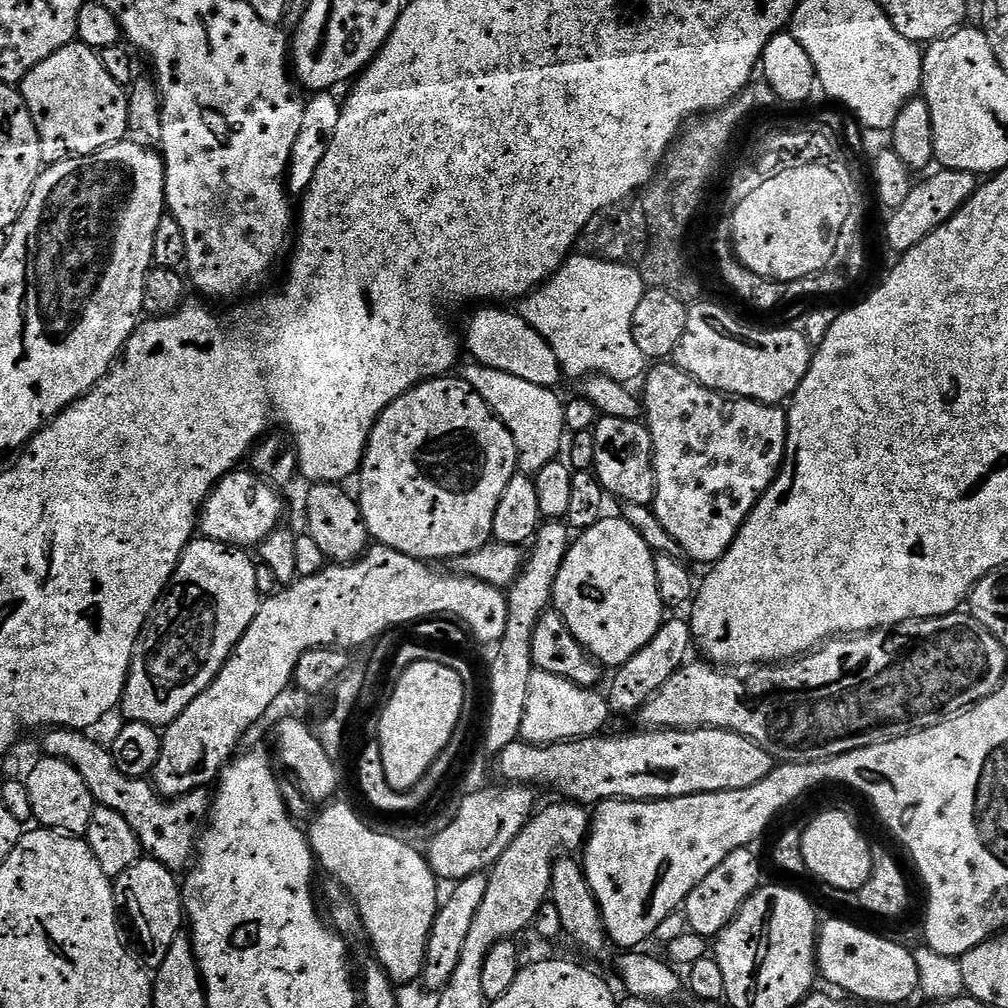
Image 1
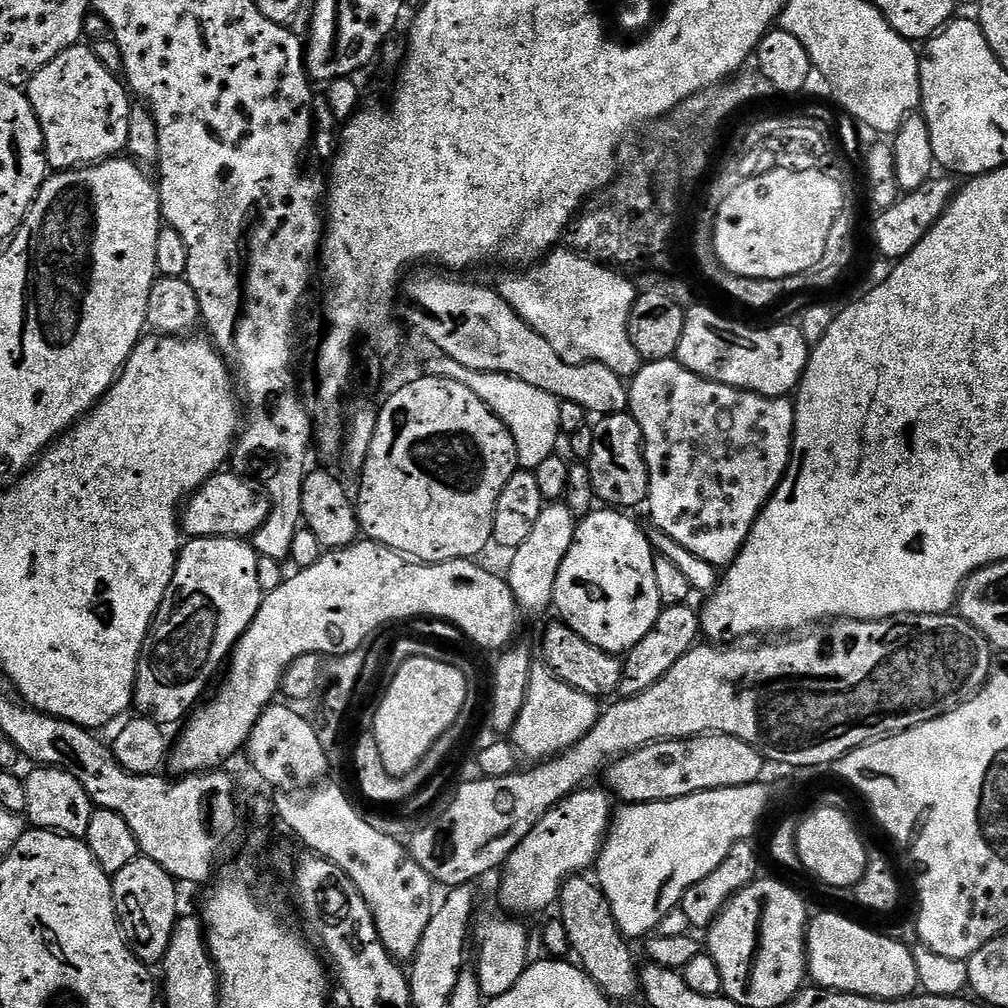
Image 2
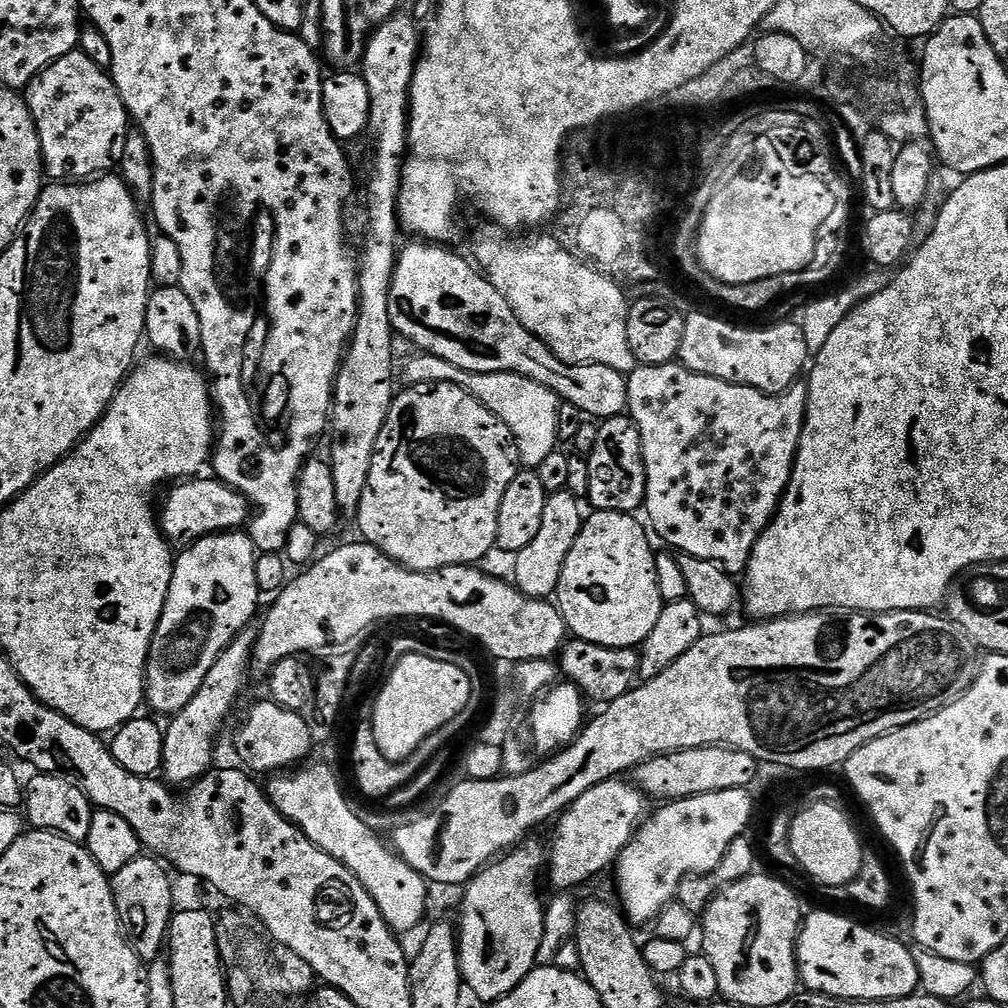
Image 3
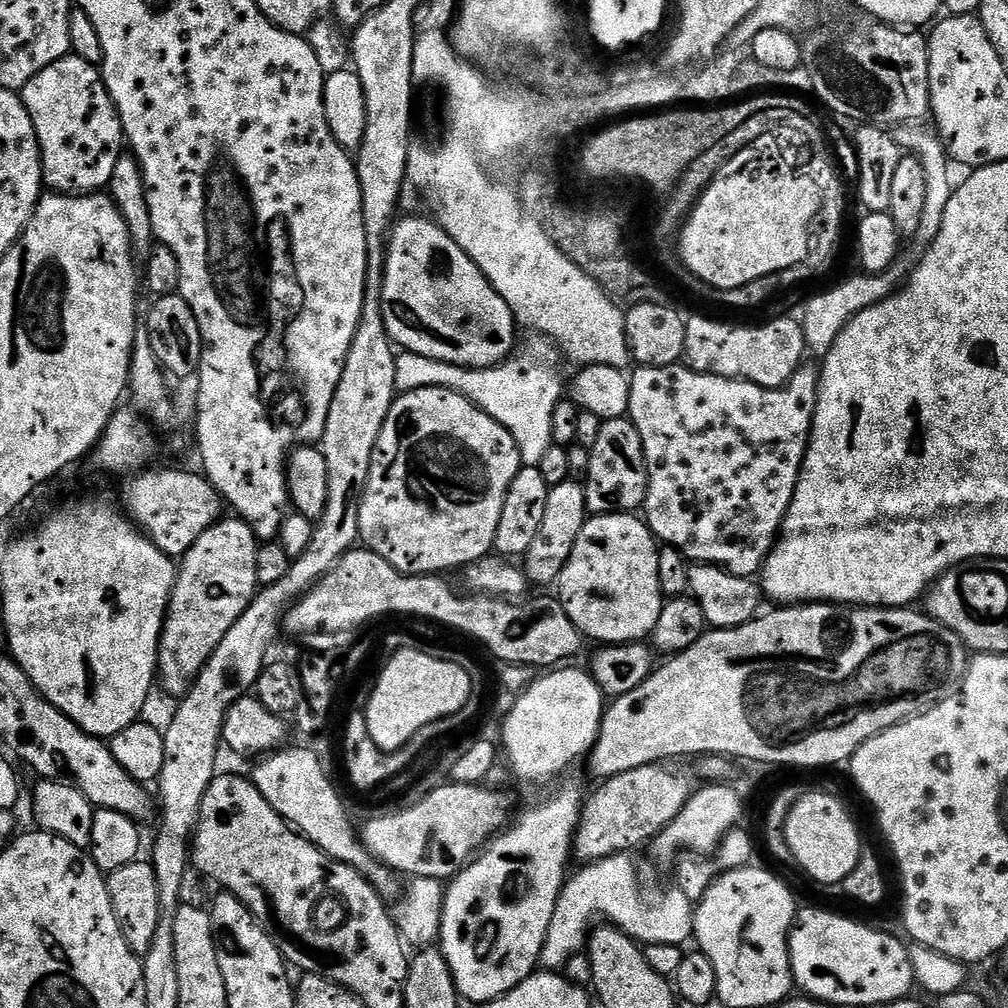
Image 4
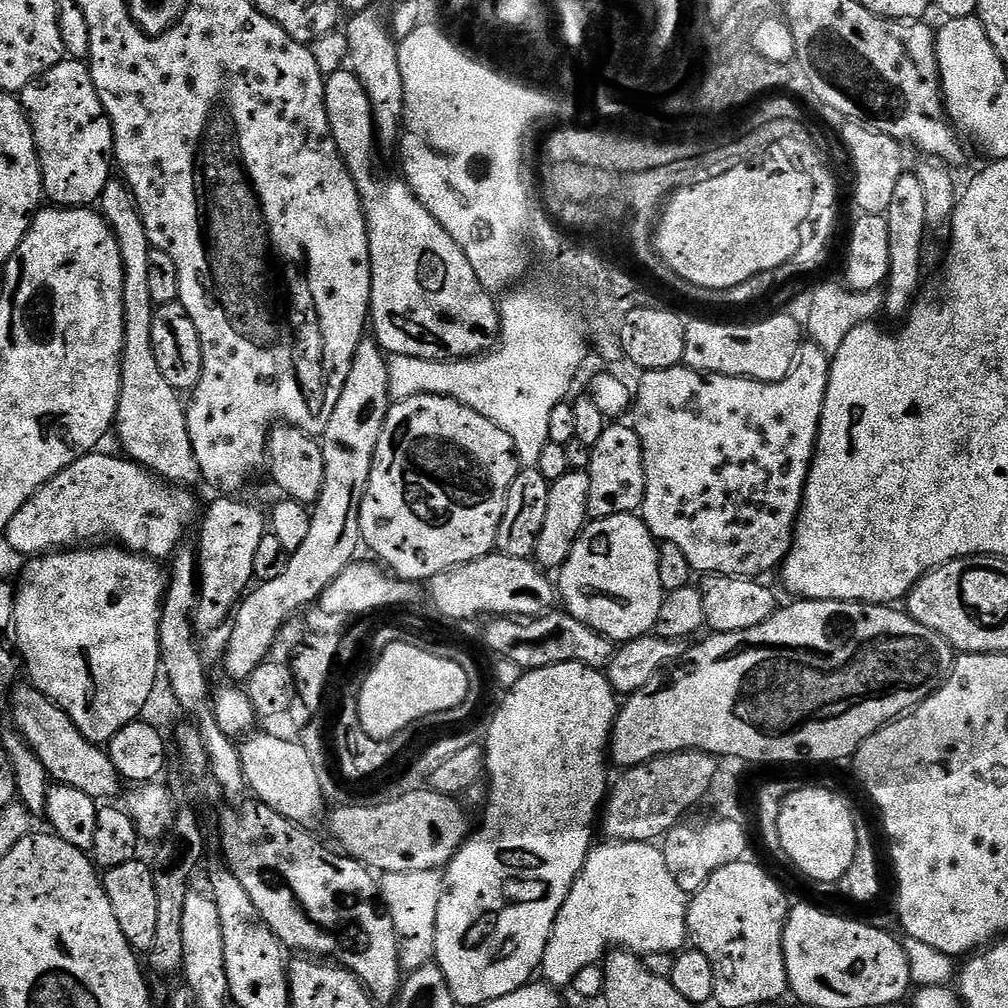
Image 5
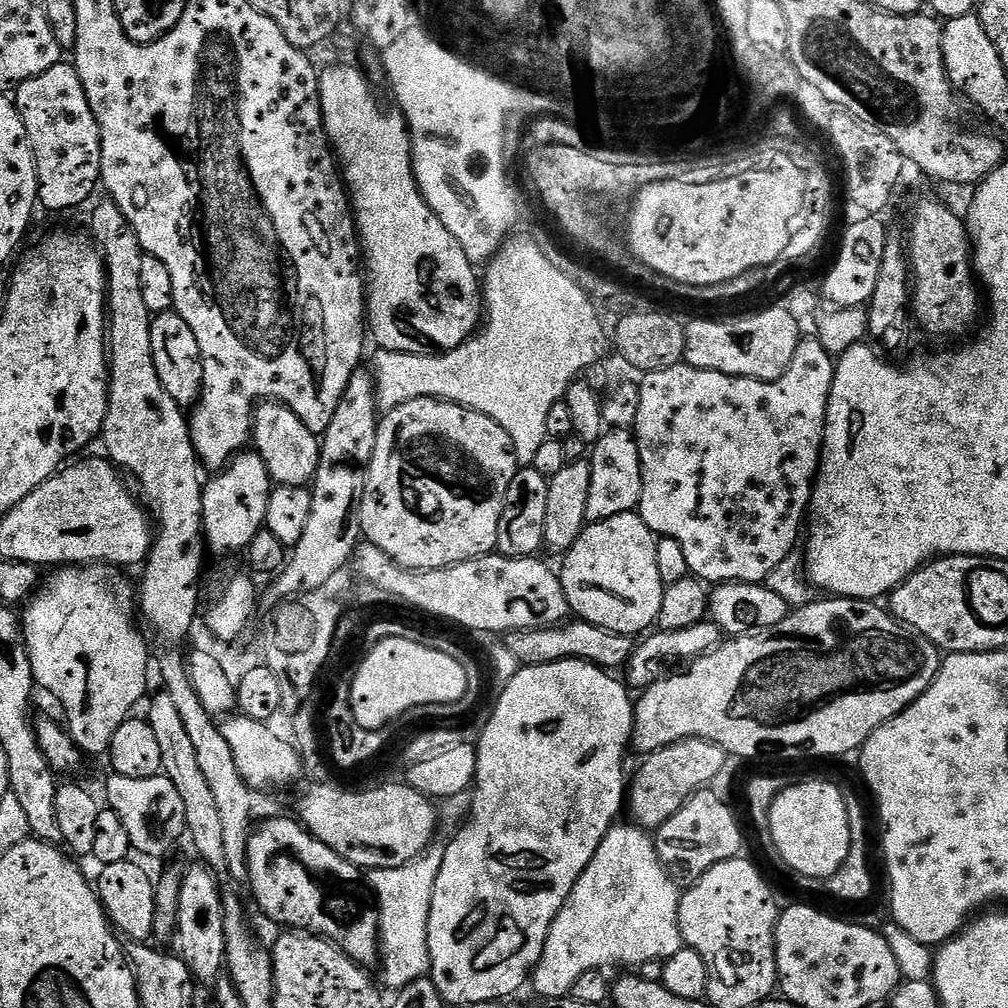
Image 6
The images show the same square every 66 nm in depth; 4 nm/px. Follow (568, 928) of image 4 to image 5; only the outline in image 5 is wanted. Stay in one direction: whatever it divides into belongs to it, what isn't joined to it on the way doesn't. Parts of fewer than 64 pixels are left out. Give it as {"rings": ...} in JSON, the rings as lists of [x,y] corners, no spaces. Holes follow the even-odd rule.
{"rings":[[[608,840],[597,843],[588,853],[582,870],[572,883],[566,902],[554,918],[550,938],[546,942],[544,957],[538,969],[539,975],[553,986],[571,985],[578,970],[591,968],[603,961],[609,950],[623,950],[643,954],[646,952],[679,953],[689,943],[688,901],[689,893],[674,882],[674,874],[666,870],[666,858],[655,843],[634,842],[633,840]]]}

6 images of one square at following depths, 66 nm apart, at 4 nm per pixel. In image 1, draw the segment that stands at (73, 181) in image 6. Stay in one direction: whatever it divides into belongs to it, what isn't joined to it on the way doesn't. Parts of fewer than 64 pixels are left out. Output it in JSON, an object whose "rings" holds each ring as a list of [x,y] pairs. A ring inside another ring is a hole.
{"rings":[[[67,44],[62,46],[62,50],[50,54],[46,62],[38,62],[38,66],[34,66],[34,70],[30,70],[30,74],[20,81],[18,91],[38,130],[45,165],[72,160],[76,156],[89,156],[106,146],[114,146],[129,135],[128,92],[118,82],[114,82],[114,78],[110,78],[106,66],[102,66],[99,51],[87,48],[85,44]]]}

